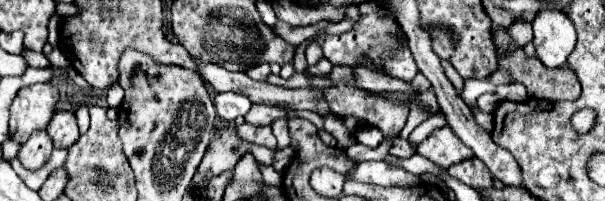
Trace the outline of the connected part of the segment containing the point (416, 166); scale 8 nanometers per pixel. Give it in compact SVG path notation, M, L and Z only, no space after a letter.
M388 154L384 161L390 165L400 166L400 168L404 168L404 170L416 174L416 176L420 176L420 174L424 174L424 172L430 172L430 174L434 174L434 176L442 176L442 178L446 176L446 170L436 168L436 164L432 164L430 160L422 158L420 154L414 154L412 158L398 158Z

